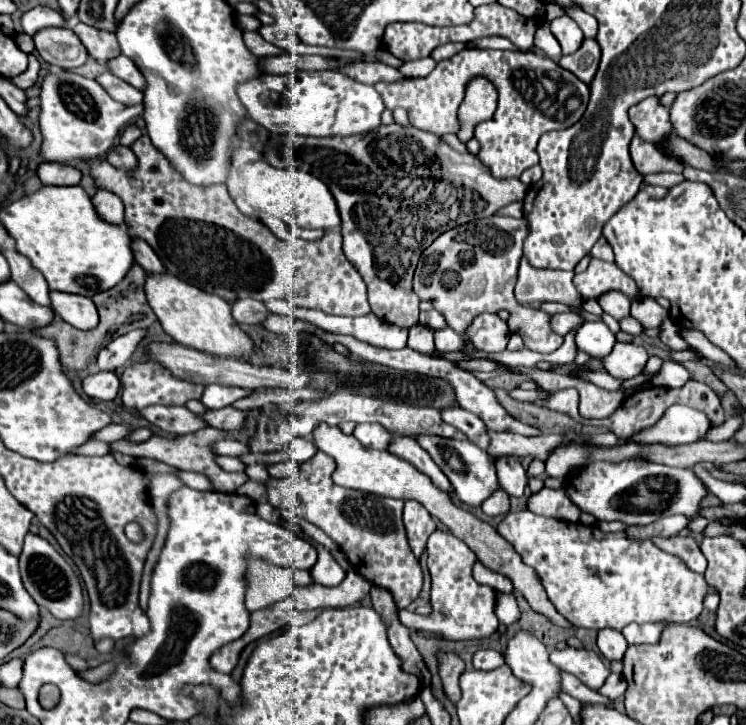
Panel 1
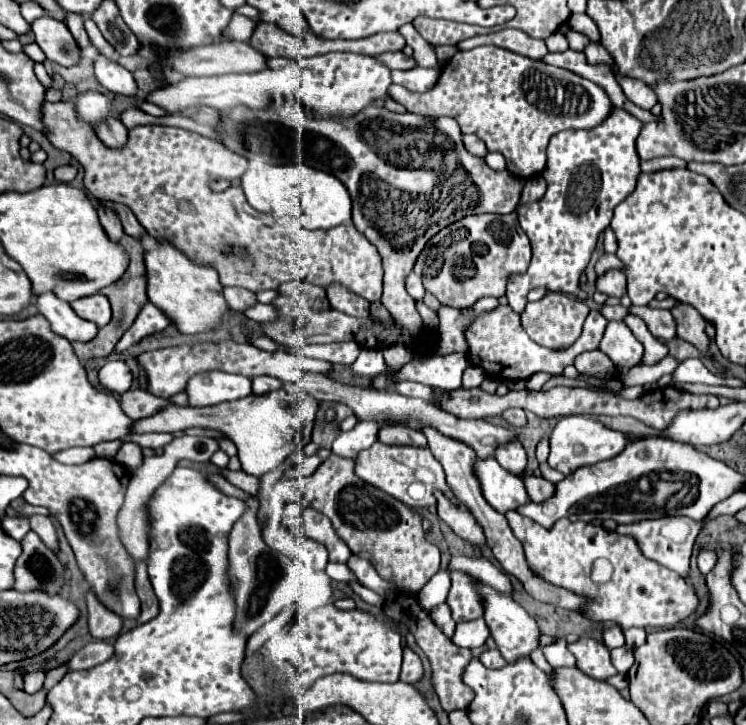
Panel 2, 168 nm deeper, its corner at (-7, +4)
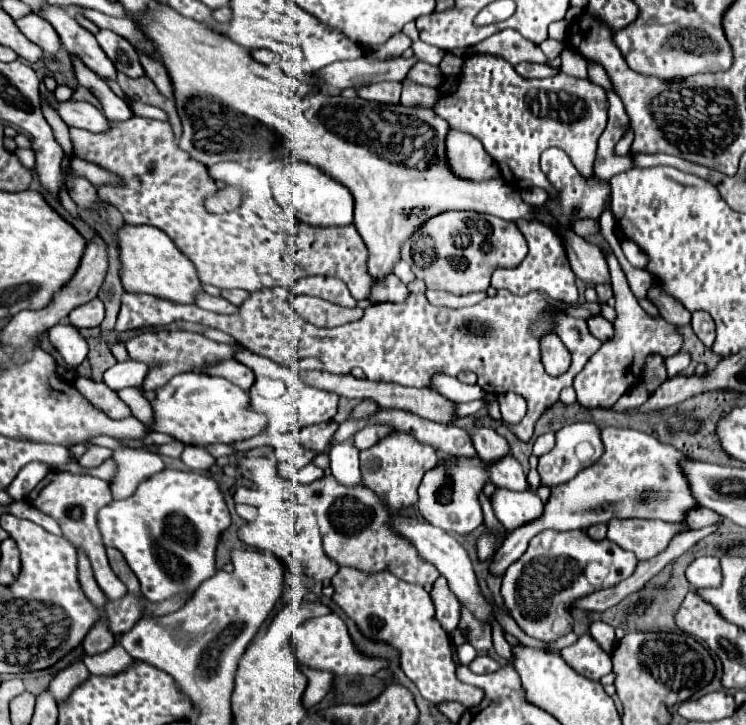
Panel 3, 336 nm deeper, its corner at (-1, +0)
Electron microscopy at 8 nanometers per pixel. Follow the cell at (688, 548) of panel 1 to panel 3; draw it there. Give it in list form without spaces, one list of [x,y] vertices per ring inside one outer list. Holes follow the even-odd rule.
[[[699,557],[695,559],[687,571],[687,581],[693,589],[699,589],[699,587],[721,587],[721,565],[719,565],[719,559],[717,557]]]

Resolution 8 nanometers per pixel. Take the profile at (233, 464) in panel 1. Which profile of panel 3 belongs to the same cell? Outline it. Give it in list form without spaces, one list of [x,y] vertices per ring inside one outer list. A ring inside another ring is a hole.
[[[185,447],[181,453],[181,461],[189,469],[197,469],[197,471],[207,471],[215,463],[215,459],[203,447]]]

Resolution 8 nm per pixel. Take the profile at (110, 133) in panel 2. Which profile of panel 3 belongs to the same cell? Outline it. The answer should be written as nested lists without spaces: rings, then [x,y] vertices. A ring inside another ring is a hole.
[[[63,101],[63,103],[57,103],[57,113],[69,127],[87,129],[91,133],[107,131],[107,117],[91,103]]]

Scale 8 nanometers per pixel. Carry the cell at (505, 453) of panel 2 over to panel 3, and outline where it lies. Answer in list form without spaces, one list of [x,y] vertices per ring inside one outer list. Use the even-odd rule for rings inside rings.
[[[473,425],[469,429],[469,437],[471,437],[471,443],[473,443],[477,455],[487,463],[493,463],[509,453],[509,443],[505,441],[505,437],[501,437],[491,427]]]

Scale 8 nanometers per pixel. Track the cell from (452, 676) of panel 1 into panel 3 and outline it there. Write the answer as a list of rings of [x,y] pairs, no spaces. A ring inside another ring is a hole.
[[[339,569],[331,579],[335,589],[333,601],[355,621],[367,639],[387,643],[399,651],[399,665],[403,673],[417,685],[421,695],[431,703],[459,701],[467,709],[479,705],[483,689],[461,683],[457,679],[457,665],[453,661],[453,643],[435,619],[429,593],[421,585],[397,579],[391,573],[365,575],[353,569]]]

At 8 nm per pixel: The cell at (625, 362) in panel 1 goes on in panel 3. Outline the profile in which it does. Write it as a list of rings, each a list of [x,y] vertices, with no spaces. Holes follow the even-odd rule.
[[[593,315],[587,319],[587,327],[589,331],[599,339],[599,341],[605,341],[605,339],[611,339],[613,337],[613,325],[601,317],[601,315]]]

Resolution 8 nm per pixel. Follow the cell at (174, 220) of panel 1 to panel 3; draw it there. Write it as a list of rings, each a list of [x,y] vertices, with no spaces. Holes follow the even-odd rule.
[[[133,115],[129,121],[109,121],[109,129],[105,133],[89,133],[85,129],[71,127],[71,139],[75,145],[75,155],[79,159],[91,161],[107,171],[113,171],[121,177],[123,185],[117,187],[99,187],[99,197],[109,199],[121,213],[125,223],[129,225],[153,225],[169,235],[177,249],[197,267],[197,277],[203,283],[215,285],[219,289],[245,289],[257,291],[263,287],[285,287],[291,289],[297,277],[303,275],[329,275],[341,279],[351,295],[359,299],[369,297],[369,289],[373,285],[373,277],[365,269],[367,247],[357,233],[355,225],[347,227],[313,227],[307,223],[297,221],[295,217],[283,217],[281,213],[259,213],[255,207],[247,207],[245,203],[229,213],[213,215],[207,213],[203,201],[207,197],[207,167],[189,159],[185,151],[177,147],[173,131],[169,129],[167,121],[155,121],[147,117]]]

